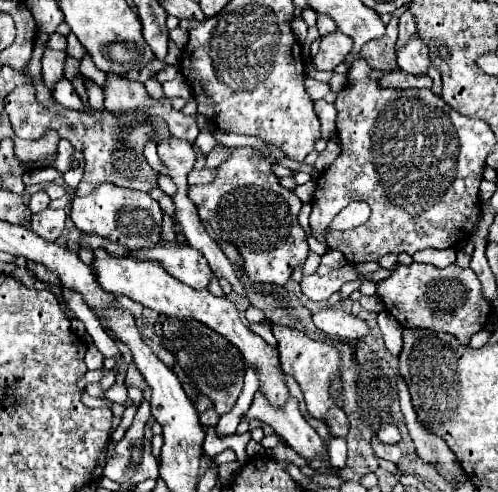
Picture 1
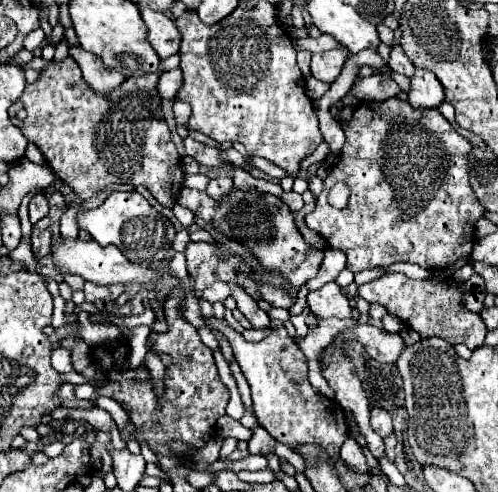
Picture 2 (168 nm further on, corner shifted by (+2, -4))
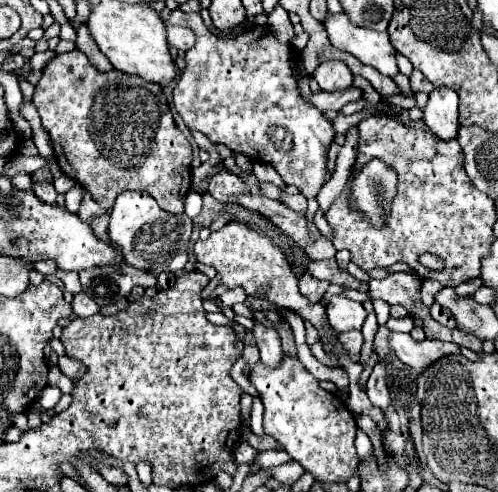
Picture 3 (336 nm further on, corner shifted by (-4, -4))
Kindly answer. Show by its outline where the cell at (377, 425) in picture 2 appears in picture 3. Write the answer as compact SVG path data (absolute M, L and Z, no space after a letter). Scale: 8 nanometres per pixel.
M378 361L370 373L370 379L366 383L366 393L368 399L372 401L374 407L378 407L380 411L386 411L390 407L390 395L388 395L388 387L386 387L386 369L384 369L384 361Z

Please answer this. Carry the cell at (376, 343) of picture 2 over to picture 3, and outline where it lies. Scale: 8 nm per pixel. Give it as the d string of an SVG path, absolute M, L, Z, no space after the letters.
M392 331L388 337L392 353L408 367L416 369L418 373L424 371L432 361L444 357L444 355L458 355L460 347L456 343L446 341L430 341L424 339L422 343L414 341L410 333L396 333Z

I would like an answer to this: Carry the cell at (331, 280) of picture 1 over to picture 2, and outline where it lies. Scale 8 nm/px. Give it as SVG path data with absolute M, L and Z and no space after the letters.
M326 283L322 289L310 291L308 307L320 319L328 319L328 317L350 319L352 317L350 301L336 283Z

